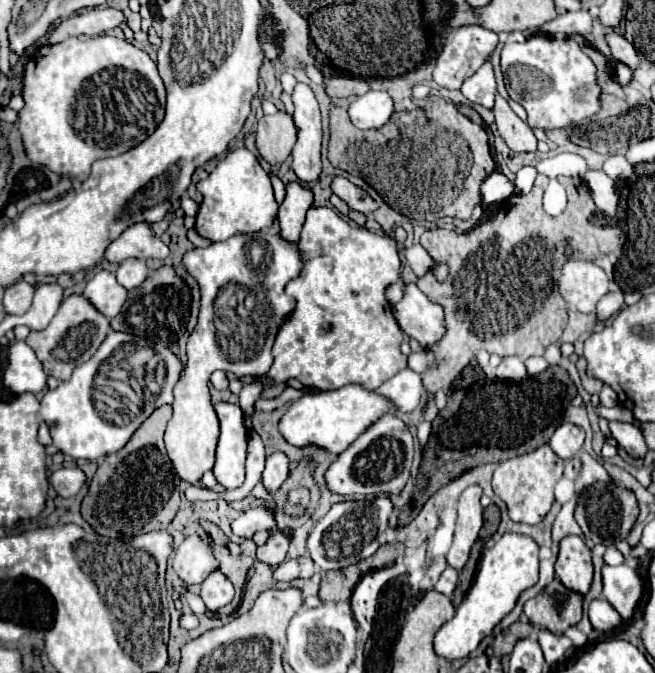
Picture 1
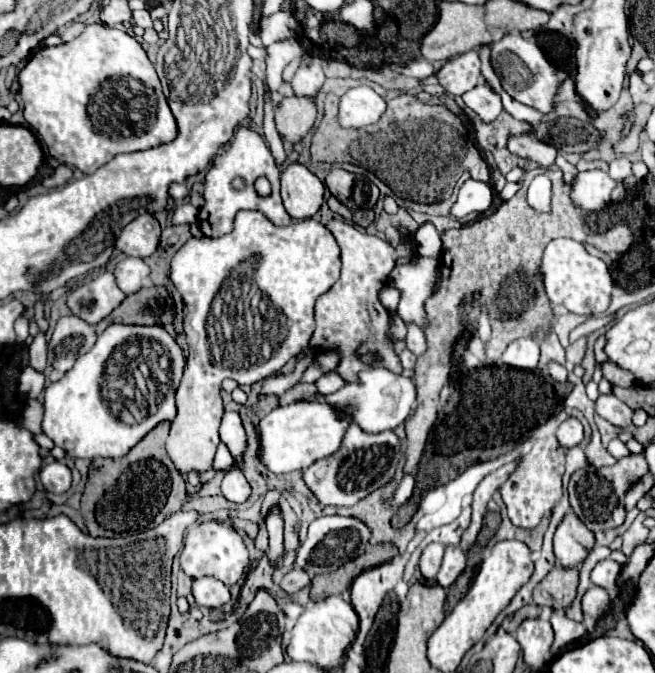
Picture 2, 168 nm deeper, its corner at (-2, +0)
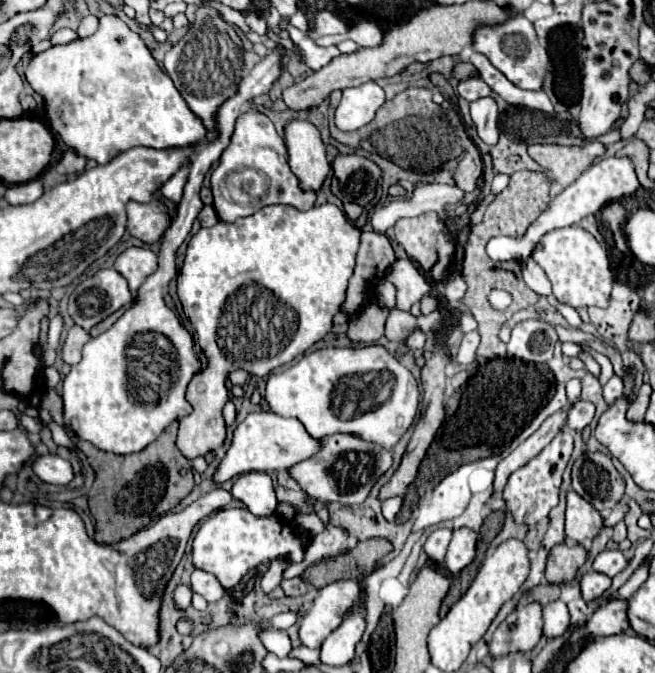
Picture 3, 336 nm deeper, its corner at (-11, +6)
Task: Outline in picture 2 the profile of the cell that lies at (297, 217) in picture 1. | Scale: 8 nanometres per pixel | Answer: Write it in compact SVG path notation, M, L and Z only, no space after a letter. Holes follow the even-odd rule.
M292 163L282 171L280 191L284 207L292 219L312 217L324 201L324 185L300 163Z

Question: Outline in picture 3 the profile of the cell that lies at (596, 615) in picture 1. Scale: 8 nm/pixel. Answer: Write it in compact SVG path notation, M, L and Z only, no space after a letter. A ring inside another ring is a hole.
M589 571L581 577L581 593L583 593L583 599L585 601L593 601L597 597L601 597L609 587L611 587L611 579L603 573L597 573L597 571Z

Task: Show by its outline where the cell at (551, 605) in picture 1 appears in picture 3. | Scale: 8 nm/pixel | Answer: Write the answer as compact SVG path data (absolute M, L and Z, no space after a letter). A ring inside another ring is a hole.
M557 543L547 557L547 581L549 583L565 583L577 575L577 569L585 563L587 551L583 545Z

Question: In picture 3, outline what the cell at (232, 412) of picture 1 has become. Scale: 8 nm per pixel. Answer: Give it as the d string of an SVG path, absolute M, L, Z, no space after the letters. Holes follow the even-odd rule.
M247 473L239 475L231 489L233 497L243 501L253 515L271 515L275 513L277 499L275 487L267 473Z

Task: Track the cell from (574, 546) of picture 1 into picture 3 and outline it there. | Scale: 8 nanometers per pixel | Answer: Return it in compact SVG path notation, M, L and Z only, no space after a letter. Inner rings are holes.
M567 491L567 515L565 515L565 539L569 543L583 543L593 539L603 529L603 519L597 509L583 501L575 491Z

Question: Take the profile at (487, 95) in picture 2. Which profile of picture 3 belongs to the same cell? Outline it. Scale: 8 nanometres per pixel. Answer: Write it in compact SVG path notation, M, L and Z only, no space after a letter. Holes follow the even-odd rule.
M483 97L475 103L471 103L471 119L475 123L477 135L487 145L495 145L499 139L497 117L499 117L499 111L491 97Z

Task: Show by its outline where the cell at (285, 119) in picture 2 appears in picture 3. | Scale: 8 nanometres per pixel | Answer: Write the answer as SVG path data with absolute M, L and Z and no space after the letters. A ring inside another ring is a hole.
M469 1L465 5L431 5L419 9L409 21L393 25L385 35L383 43L377 47L361 47L355 53L339 55L323 69L305 77L303 81L287 87L283 91L283 101L289 109L307 109L319 105L335 89L345 89L351 85L361 85L365 81L375 81L381 77L393 77L403 73L411 63L427 63L443 55L459 55L463 47L471 45L471 33L477 25L501 23L509 13L495 3Z

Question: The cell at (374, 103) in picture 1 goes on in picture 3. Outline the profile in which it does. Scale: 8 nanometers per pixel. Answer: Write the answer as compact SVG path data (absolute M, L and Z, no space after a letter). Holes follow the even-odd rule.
M375 81L343 89L343 97L335 113L335 123L341 131L355 131L367 125L383 103L385 93Z

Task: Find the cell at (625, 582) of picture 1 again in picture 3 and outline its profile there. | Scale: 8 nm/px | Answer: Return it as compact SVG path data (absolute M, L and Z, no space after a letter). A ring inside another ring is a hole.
M613 549L613 551L601 551L595 561L593 561L593 569L599 573L605 573L609 577L615 577L617 573L621 573L627 567L627 559L623 557L621 551Z

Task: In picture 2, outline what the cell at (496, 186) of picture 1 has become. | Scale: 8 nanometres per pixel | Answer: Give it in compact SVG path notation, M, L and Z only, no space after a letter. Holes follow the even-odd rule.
M468 179L460 193L458 193L458 201L452 207L452 215L454 217L466 217L468 213L484 213L490 209L494 199L494 189L488 181L474 181Z

